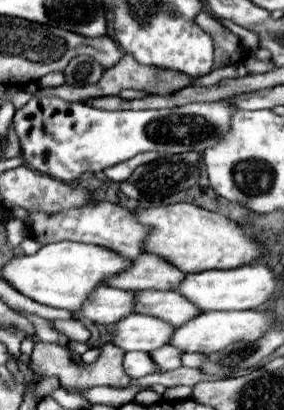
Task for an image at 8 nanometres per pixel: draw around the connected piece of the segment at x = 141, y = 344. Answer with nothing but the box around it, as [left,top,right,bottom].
[111,314,173,352]

